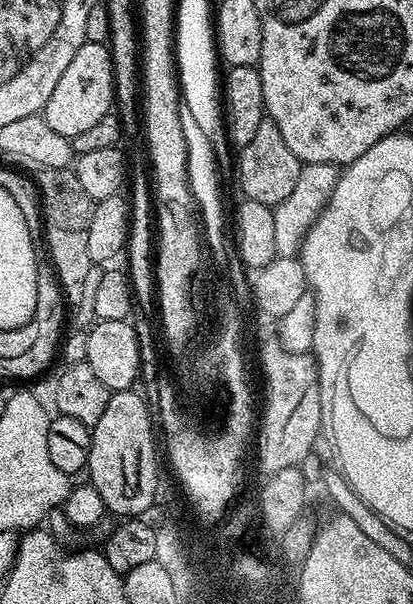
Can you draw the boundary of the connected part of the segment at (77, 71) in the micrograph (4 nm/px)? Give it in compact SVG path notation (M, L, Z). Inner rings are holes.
M85 42L82 48L72 57L68 69L56 81L56 89L52 89L52 97L48 97L44 108L44 117L48 125L60 133L60 137L74 140L76 133L84 133L100 121L100 117L111 114L116 103L116 76L112 51L106 43Z

